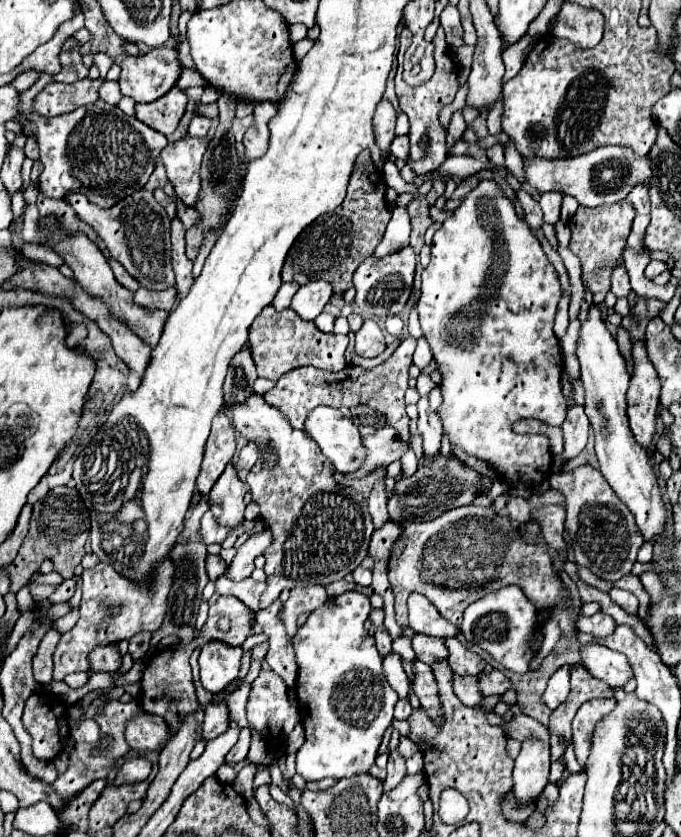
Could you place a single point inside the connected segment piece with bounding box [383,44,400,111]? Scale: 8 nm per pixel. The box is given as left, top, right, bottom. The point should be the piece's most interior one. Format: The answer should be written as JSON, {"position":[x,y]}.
{"position":[390,94]}

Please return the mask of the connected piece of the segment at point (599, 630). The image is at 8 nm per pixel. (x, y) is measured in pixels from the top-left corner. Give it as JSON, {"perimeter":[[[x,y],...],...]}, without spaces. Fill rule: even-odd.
{"perimeter":[[[598,611],[598,613],[592,615],[592,617],[576,617],[576,627],[578,627],[582,633],[588,633],[588,635],[592,635],[592,637],[604,639],[604,637],[610,637],[610,635],[614,633],[616,621],[614,621],[610,615]]]}

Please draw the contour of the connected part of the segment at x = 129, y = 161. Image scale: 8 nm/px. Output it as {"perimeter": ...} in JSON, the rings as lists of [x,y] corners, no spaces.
{"perimeter":[[[68,37],[64,41],[58,57],[62,61],[60,73],[50,75],[40,71],[38,81],[24,93],[18,93],[20,115],[36,125],[34,137],[38,141],[40,159],[44,163],[44,171],[40,175],[40,191],[56,199],[66,197],[66,193],[70,191],[78,191],[98,207],[110,207],[118,199],[124,199],[126,195],[132,195],[136,189],[146,185],[156,167],[156,159],[168,141],[160,131],[148,127],[140,119],[126,115],[116,105],[104,103],[102,99],[56,117],[38,117],[36,113],[32,113],[30,103],[46,83],[74,83],[88,75],[88,67],[82,63],[80,45],[74,37]]]}

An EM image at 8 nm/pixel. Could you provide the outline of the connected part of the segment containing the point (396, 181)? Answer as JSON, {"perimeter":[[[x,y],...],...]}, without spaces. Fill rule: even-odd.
{"perimeter":[[[387,160],[382,167],[383,179],[387,186],[393,188],[398,194],[402,193],[417,193],[417,187],[414,184],[407,184],[402,177],[400,177],[397,166],[391,161]]]}

